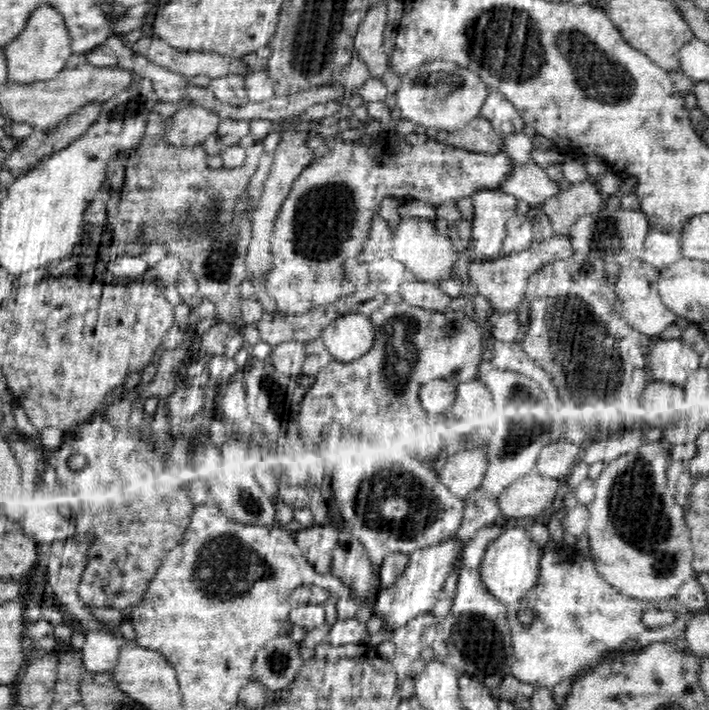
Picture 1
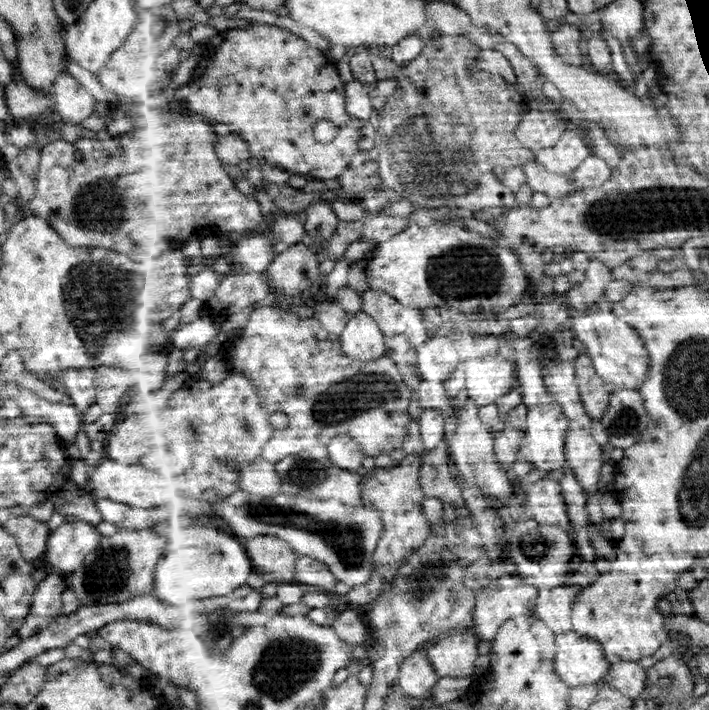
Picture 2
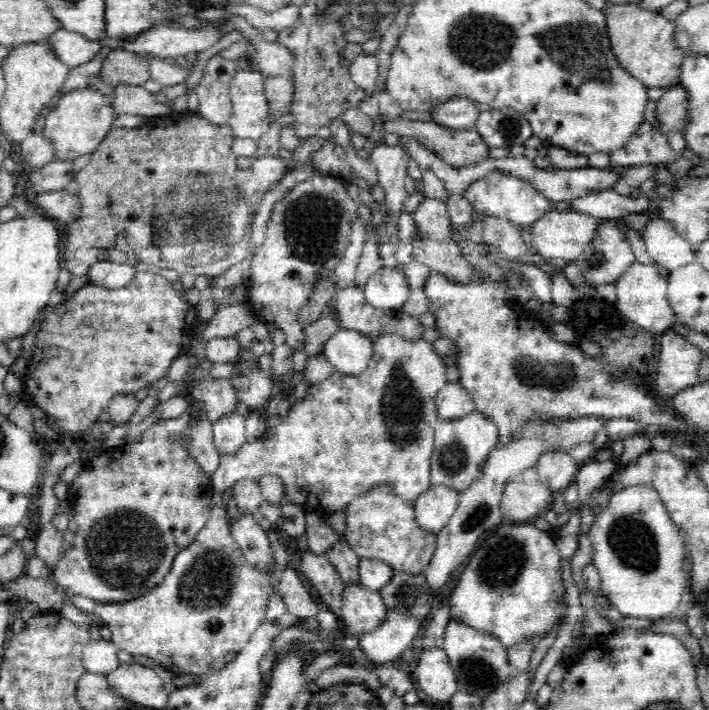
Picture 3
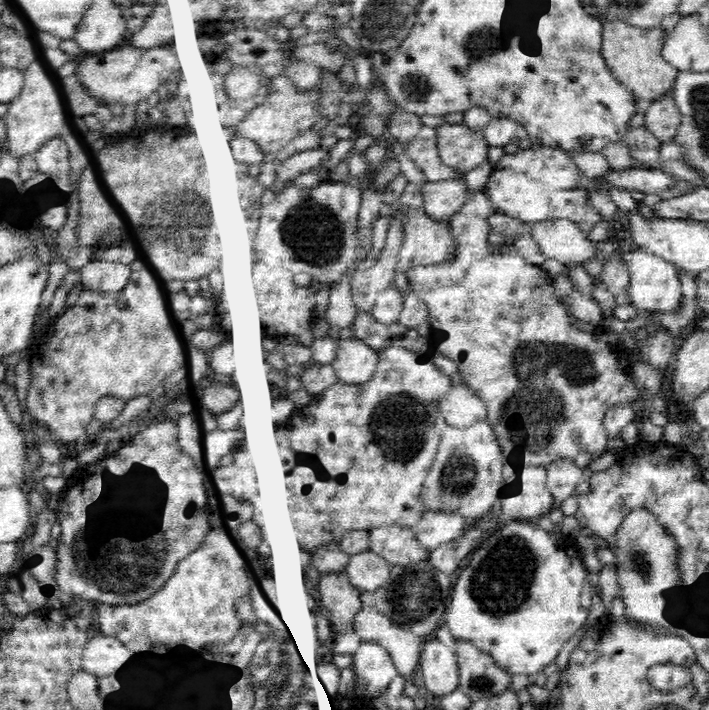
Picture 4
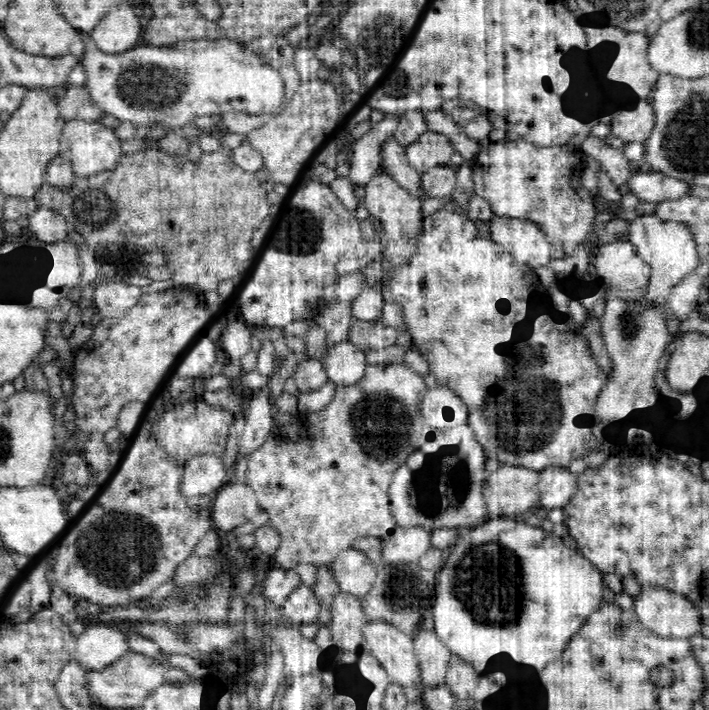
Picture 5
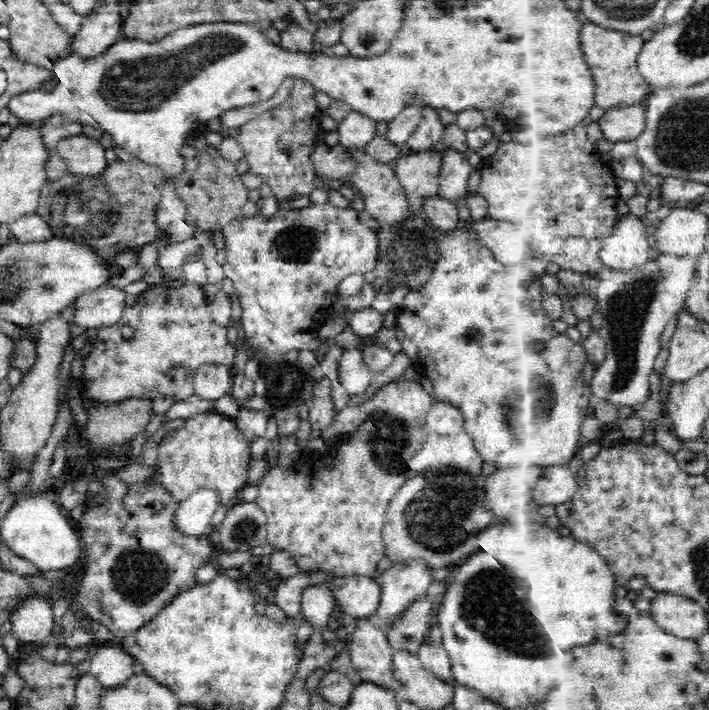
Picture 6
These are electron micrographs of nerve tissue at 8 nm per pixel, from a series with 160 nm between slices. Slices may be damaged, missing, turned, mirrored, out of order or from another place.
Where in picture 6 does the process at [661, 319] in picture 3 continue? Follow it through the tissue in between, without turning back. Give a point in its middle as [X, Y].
[627, 249]

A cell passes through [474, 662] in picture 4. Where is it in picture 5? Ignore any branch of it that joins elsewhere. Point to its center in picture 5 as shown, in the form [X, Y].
[468, 684]

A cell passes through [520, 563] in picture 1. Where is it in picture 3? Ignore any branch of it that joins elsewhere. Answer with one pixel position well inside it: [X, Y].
[509, 587]

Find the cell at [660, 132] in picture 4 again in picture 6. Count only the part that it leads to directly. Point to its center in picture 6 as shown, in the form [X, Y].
[626, 123]

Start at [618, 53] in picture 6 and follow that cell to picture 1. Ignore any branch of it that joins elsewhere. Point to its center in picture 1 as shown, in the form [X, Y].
[655, 26]

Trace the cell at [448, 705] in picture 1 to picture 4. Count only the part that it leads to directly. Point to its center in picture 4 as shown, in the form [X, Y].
[439, 667]

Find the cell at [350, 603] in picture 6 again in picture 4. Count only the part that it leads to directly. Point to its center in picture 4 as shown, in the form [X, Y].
[367, 571]

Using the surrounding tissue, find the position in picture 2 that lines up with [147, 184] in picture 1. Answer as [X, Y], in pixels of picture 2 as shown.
[451, 102]

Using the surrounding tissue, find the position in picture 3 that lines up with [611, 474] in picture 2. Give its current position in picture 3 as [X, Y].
[557, 153]

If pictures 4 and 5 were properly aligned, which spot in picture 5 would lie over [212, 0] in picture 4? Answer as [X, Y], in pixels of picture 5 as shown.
[217, 4]

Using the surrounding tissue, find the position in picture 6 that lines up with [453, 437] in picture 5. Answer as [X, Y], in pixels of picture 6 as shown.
[455, 441]

